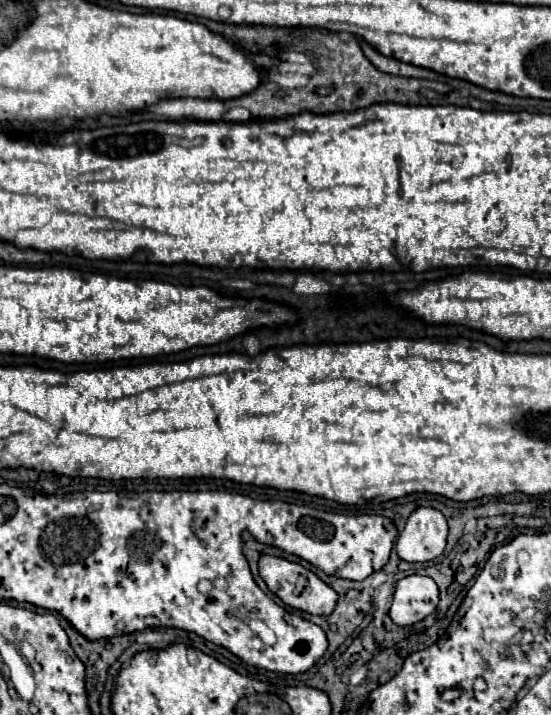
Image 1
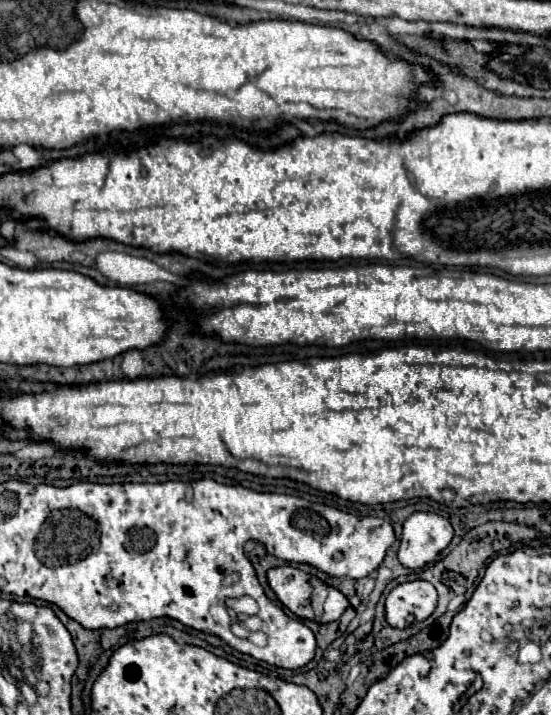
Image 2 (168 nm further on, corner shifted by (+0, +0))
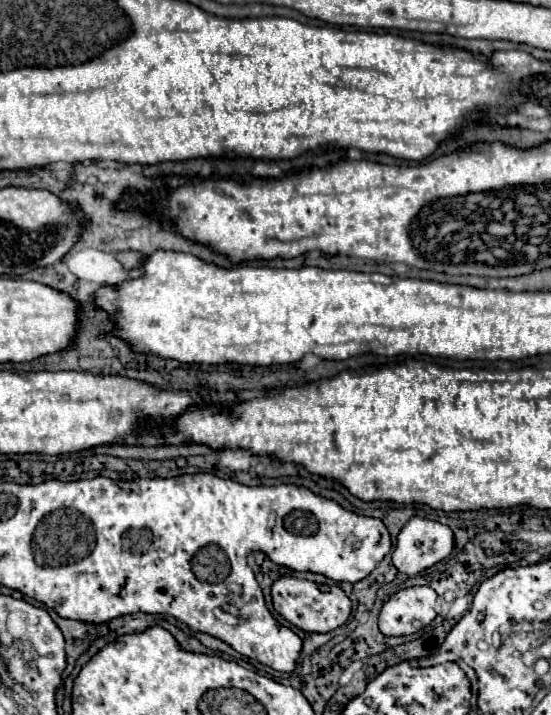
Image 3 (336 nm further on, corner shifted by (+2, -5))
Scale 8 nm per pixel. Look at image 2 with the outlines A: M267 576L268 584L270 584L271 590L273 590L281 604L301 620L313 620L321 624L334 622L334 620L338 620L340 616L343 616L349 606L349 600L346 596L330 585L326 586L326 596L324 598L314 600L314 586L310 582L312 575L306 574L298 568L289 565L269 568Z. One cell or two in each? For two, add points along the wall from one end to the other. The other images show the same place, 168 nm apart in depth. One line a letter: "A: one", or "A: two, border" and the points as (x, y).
A: one

